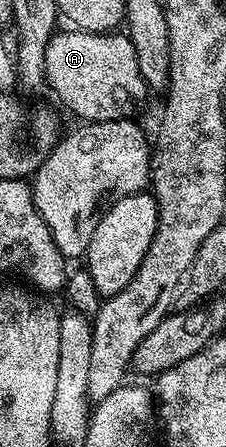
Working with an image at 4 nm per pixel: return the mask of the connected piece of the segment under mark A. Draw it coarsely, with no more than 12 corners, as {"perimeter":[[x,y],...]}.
{"perimeter":[[55,32],[45,85],[83,123],[148,97],[122,32]]}

